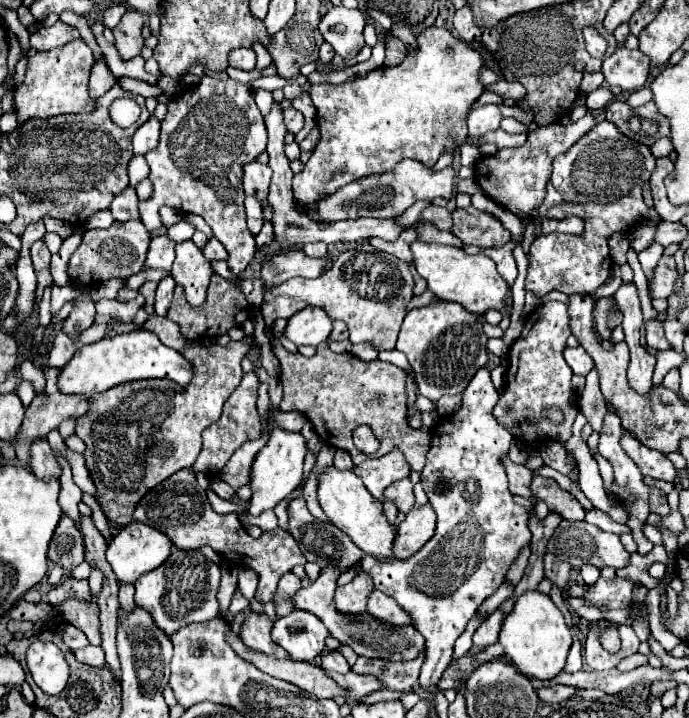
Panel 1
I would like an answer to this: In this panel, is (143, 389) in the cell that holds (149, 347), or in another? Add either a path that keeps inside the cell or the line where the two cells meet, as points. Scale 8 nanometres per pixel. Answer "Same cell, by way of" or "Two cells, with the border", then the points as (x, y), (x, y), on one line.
Two cells, with the border (104, 392), (125, 383), (149, 379), (173, 380), (176, 384), (184, 387)

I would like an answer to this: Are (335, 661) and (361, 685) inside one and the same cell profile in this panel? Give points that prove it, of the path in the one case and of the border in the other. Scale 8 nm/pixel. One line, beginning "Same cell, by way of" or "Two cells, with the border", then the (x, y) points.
Two cells, with the border (323, 670), (334, 671), (340, 674), (347, 674), (348, 672), (350, 672), (351, 669)

